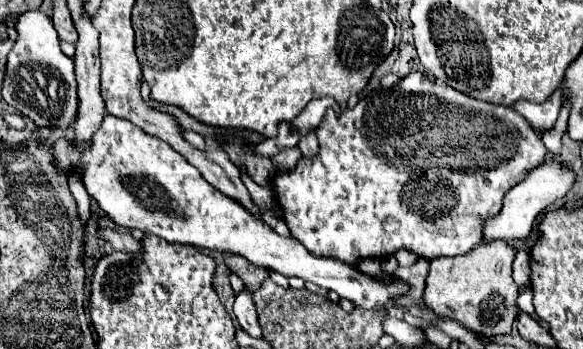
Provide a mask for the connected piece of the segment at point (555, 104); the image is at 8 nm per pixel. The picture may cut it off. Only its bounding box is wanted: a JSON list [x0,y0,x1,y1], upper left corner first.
[513,89,563,131]

